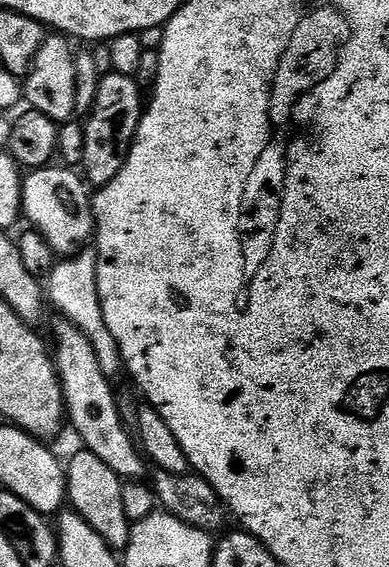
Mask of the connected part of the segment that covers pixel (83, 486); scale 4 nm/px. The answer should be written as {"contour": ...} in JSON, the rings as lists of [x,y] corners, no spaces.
{"contour":[[[80,448],[65,465],[67,474],[67,501],[70,508],[97,531],[109,548],[113,551],[126,549],[131,538],[132,522],[125,515],[123,504],[121,504],[121,491],[124,482],[109,468],[102,459],[97,459],[87,449]]]}

